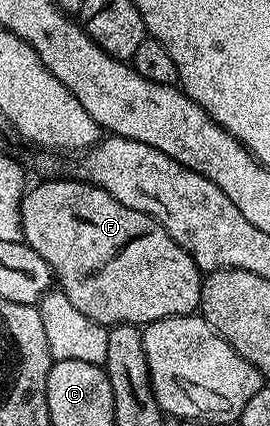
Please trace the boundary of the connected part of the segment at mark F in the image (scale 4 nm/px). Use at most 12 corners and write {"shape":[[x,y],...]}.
{"shape":[[91,182],[21,198],[22,239],[90,320],[192,315],[203,271]]}

